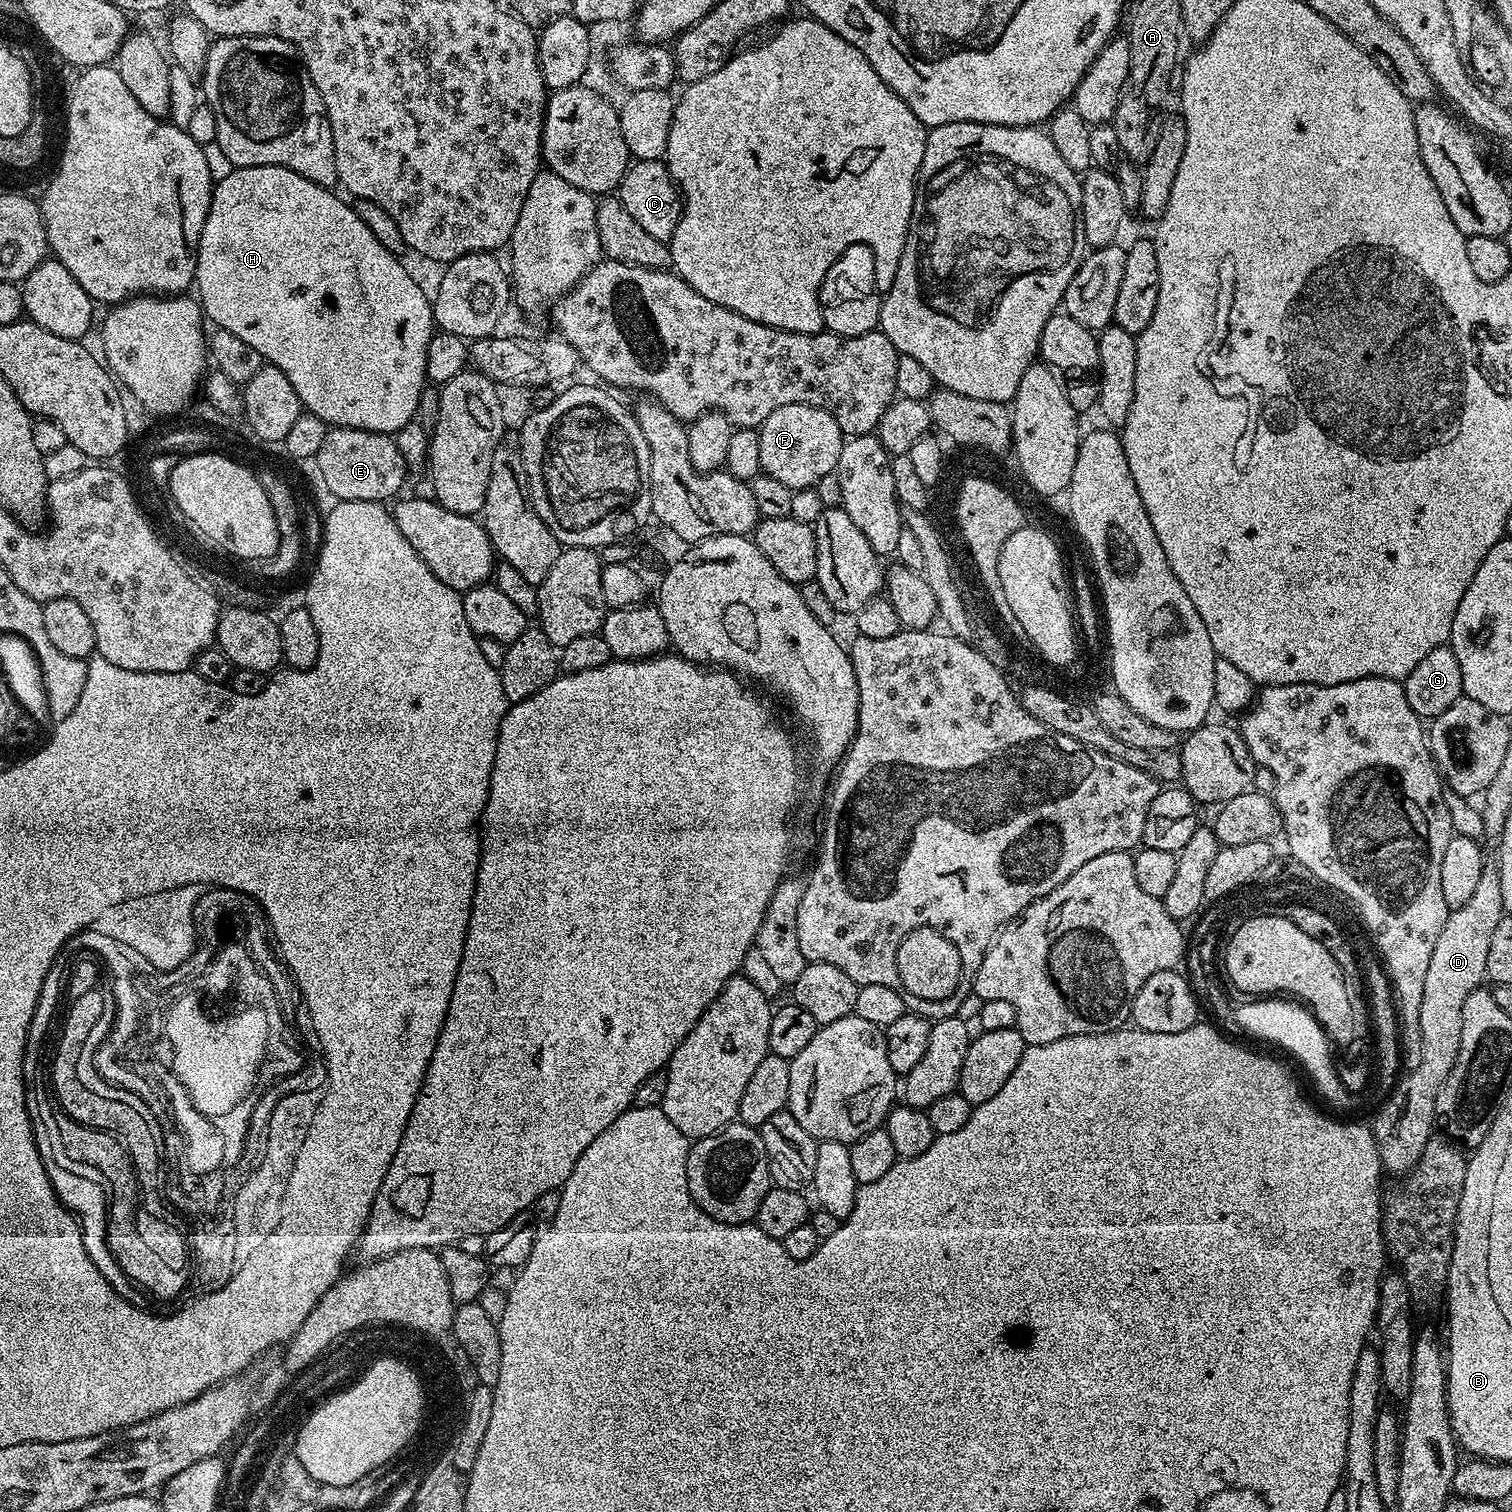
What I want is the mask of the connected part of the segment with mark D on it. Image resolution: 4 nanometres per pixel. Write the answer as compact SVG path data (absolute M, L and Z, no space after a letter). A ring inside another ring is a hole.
M1496 862L1485 863L1482 870L1482 878L1478 878L1478 886L1474 890L1467 902L1462 906L1451 909L1448 914L1448 921L1446 926L1442 926L1442 934L1438 934L1438 943L1434 945L1434 954L1430 957L1430 967L1426 970L1426 982L1422 982L1422 1014L1418 1018L1418 1026L1422 1030L1422 1058L1418 1062L1418 1066L1414 1066L1407 1074L1401 1075L1397 1079L1395 1088L1387 1093L1384 1105L1380 1108L1380 1113L1376 1116L1376 1124L1371 1125L1372 1132L1376 1135L1376 1145L1378 1146L1378 1154L1380 1155L1380 1166L1385 1173L1400 1172L1399 1174L1407 1174L1407 1172L1414 1167L1422 1158L1422 1150L1426 1150L1428 1141L1433 1139L1434 1132L1432 1132L1432 1123L1437 1123L1438 1117L1436 1114L1436 1099L1442 1090L1442 1086L1446 1082L1446 1078L1450 1078L1450 1074L1454 1070L1454 1062L1458 1058L1458 1050L1462 1042L1462 1006L1466 1004L1466 998L1470 998L1470 994L1474 989L1481 987L1485 983L1488 971L1486 970L1486 953L1490 951L1490 938L1494 934L1494 930L1498 926L1498 922L1505 916L1504 907L1502 906L1502 882L1500 881L1500 866Z

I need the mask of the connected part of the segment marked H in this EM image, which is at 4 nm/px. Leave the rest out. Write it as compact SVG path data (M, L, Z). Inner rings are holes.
M250 166L228 170L221 180L219 177L215 181L212 189L210 210L206 214L202 238L196 251L194 288L200 291L198 303L203 315L211 323L213 320L216 328L230 330L230 334L254 346L260 357L282 370L307 411L322 418L329 426L395 434L414 420L419 409L420 392L426 387L426 350L434 331L432 300L429 293L428 296L424 293L423 286L404 269L401 257L386 250L386 246L382 246L382 242L370 234L370 226L358 218L355 207L347 199L339 200L336 194L333 189L318 186L310 182L310 178L302 178L302 174L294 174L294 170L286 170L282 166Z

